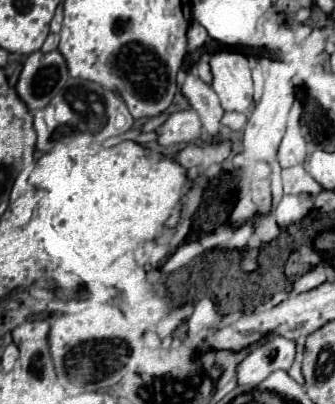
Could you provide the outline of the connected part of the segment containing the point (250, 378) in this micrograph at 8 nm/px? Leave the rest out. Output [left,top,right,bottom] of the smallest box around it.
[237,335,295,385]

